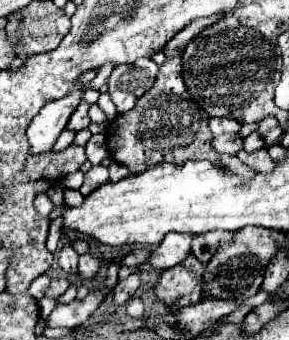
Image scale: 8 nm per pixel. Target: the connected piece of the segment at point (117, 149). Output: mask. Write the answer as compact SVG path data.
M176 52L160 66L154 86L136 102L128 114L116 116L106 126L108 152L118 164L124 164L132 174L140 174L156 164L182 164L184 160L212 160L218 162L218 152L212 148L212 134L208 130L208 114L190 98L182 80L180 68L182 52Z

